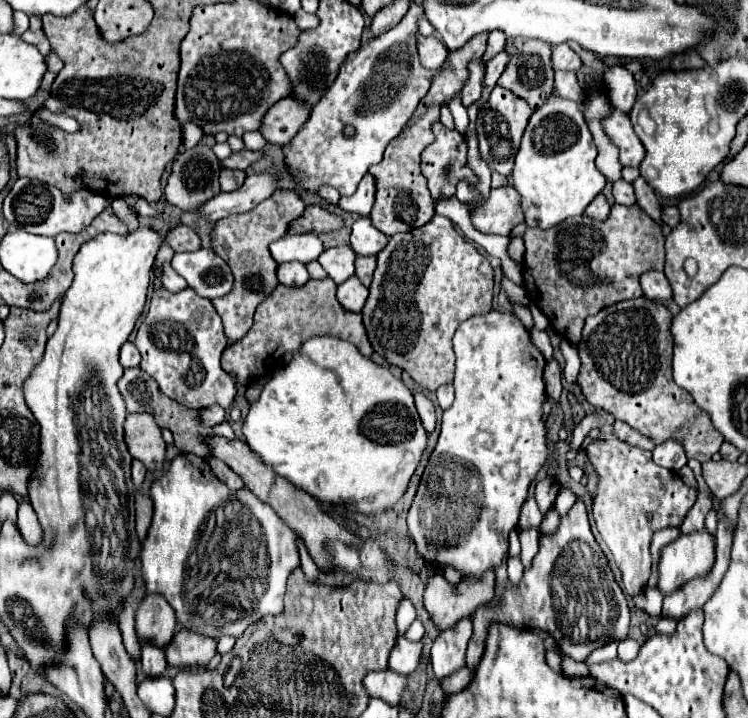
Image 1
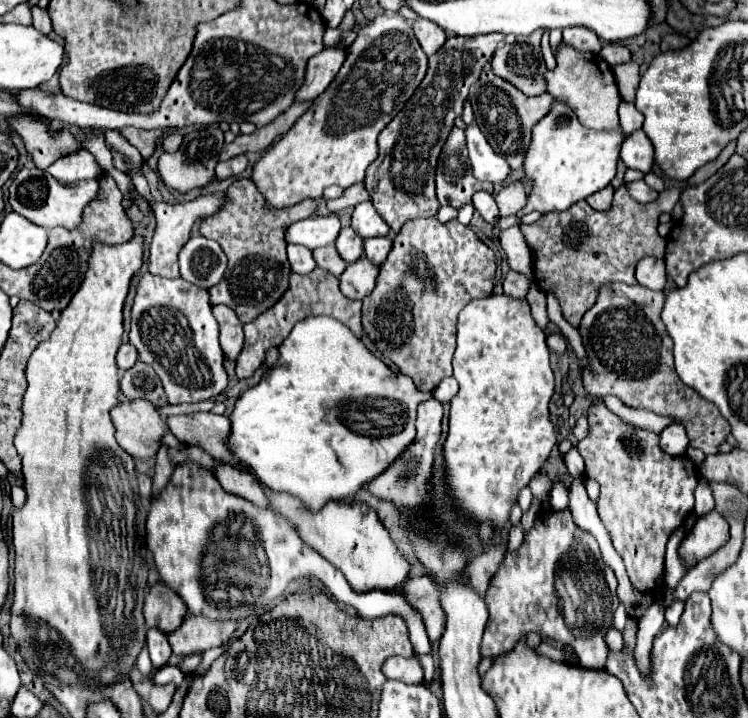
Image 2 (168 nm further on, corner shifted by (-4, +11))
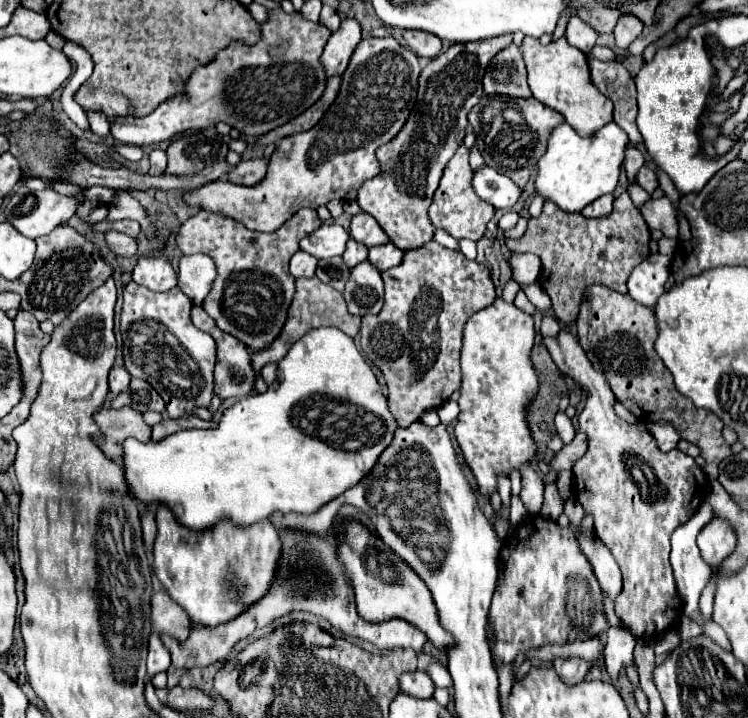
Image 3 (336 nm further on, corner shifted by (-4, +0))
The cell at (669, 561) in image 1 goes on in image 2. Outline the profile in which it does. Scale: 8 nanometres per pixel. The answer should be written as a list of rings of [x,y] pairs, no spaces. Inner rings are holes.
[[[711,510],[709,514],[701,516],[693,530],[683,538],[679,546],[679,556],[685,562],[685,568],[695,566],[699,560],[711,556],[729,540],[729,524],[719,512]]]

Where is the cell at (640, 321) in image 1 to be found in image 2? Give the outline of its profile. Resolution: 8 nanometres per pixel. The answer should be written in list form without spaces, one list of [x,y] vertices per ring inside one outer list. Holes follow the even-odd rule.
[[[603,284],[595,304],[585,312],[579,332],[587,350],[591,370],[583,370],[583,384],[589,396],[613,394],[631,408],[645,408],[669,416],[687,428],[689,444],[705,454],[719,454],[719,446],[731,428],[719,408],[685,386],[673,368],[673,342],[661,320],[665,294],[639,284]]]

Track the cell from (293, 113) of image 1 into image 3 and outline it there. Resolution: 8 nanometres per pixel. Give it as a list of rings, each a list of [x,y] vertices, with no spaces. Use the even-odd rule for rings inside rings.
[[[345,19],[341,27],[329,37],[325,51],[321,55],[321,65],[325,69],[327,79],[335,75],[341,77],[345,73],[359,41],[361,41],[361,25],[355,19]]]

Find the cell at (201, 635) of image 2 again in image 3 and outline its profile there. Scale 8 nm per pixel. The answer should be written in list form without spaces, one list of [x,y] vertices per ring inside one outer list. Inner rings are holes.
[[[287,533],[287,547],[285,547],[285,535],[283,539],[283,559],[279,575],[275,577],[275,583],[271,591],[259,601],[253,603],[245,613],[241,613],[237,619],[217,625],[217,627],[197,627],[191,631],[187,641],[175,641],[169,635],[161,637],[163,645],[171,653],[173,667],[177,669],[191,669],[191,667],[205,667],[215,661],[221,661],[227,657],[227,653],[233,649],[233,645],[241,639],[247,639],[257,627],[263,627],[277,617],[289,615],[291,611],[309,611],[313,615],[319,615],[327,619],[335,629],[343,631],[345,635],[365,639],[379,649],[395,649],[395,647],[411,647],[413,651],[423,651],[423,645],[427,643],[427,635],[419,631],[415,625],[405,623],[403,619],[389,619],[371,623],[359,617],[355,609],[355,601],[351,595],[351,587],[343,583],[343,571],[339,571],[339,563],[335,563],[335,551],[331,551],[331,543],[325,543],[319,535],[313,533]]]

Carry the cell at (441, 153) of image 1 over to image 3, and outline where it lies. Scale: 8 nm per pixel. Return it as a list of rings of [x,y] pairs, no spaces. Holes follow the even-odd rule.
[[[459,145],[457,153],[453,155],[453,159],[447,163],[447,167],[443,171],[439,189],[435,191],[433,203],[429,207],[429,217],[431,217],[431,223],[435,227],[443,227],[455,239],[467,237],[467,239],[477,241],[485,233],[485,227],[487,227],[489,219],[495,215],[495,207],[491,203],[479,199],[473,193],[471,177],[473,177],[473,169],[469,165],[469,149],[465,145]]]

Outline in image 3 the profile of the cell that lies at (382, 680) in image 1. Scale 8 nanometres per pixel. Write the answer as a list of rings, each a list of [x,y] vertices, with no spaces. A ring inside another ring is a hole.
[[[413,671],[413,673],[403,673],[399,677],[399,687],[407,695],[415,695],[419,699],[427,699],[433,695],[433,681],[425,671]]]

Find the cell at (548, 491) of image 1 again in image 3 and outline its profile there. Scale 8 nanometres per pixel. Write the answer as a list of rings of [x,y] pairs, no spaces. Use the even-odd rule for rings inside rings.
[[[521,467],[521,479],[523,479],[521,501],[525,503],[529,513],[539,513],[543,505],[543,489],[545,489],[543,479],[537,475],[533,467]]]

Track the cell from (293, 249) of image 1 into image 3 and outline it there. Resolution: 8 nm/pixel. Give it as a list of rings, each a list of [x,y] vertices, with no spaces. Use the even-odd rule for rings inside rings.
[[[327,221],[317,231],[303,237],[299,241],[299,247],[301,251],[311,253],[317,259],[329,259],[335,255],[343,255],[347,239],[349,239],[349,233],[339,223]]]

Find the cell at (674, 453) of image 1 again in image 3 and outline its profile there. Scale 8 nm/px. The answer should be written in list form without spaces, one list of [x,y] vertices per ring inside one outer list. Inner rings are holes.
[[[647,423],[647,429],[657,439],[661,451],[673,451],[679,443],[679,433],[669,423]]]

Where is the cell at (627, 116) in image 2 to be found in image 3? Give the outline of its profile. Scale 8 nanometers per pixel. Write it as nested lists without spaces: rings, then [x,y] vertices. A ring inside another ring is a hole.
[[[627,143],[627,149],[625,149],[625,159],[623,159],[623,167],[627,171],[627,177],[629,181],[635,181],[635,171],[639,171],[639,167],[645,163],[643,159],[643,153],[641,149],[635,145],[635,143]]]

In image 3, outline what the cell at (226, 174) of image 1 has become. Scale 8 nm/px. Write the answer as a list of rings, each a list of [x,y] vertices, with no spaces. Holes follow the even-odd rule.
[[[267,159],[241,161],[229,171],[227,179],[231,183],[239,183],[239,185],[255,185],[265,177],[265,171],[267,171]]]

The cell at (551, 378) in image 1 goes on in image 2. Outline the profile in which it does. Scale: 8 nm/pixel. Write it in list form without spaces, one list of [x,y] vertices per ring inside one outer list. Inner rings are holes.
[[[555,332],[555,334],[547,336],[547,346],[549,346],[551,350],[555,350],[559,356],[567,350],[567,346],[565,346],[565,338],[561,336],[561,332]]]

